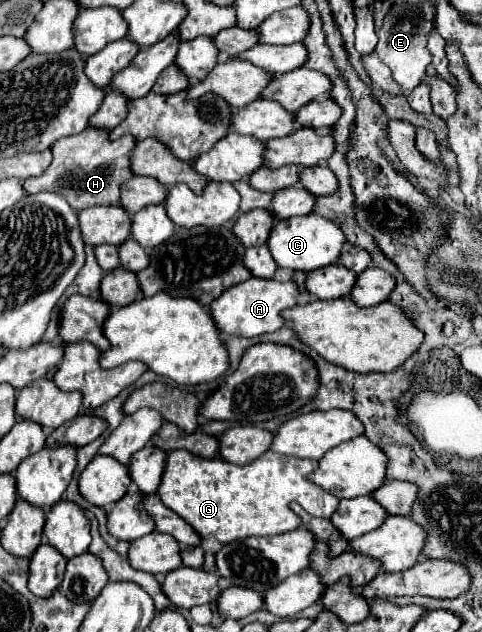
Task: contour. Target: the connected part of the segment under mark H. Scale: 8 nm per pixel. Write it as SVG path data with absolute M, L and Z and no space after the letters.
M86 128L76 136L60 138L52 146L52 164L38 178L24 180L24 190L28 194L36 194L40 190L56 192L68 200L68 204L76 210L84 210L90 206L118 206L120 186L124 180L132 176L130 170L130 154L136 146L134 136L122 136L120 140L108 140L108 130Z

